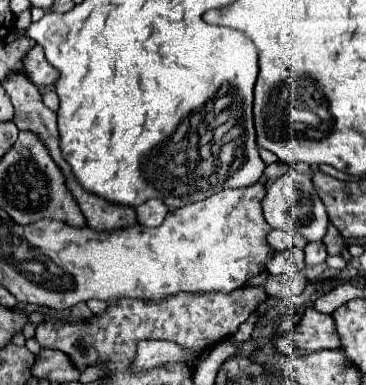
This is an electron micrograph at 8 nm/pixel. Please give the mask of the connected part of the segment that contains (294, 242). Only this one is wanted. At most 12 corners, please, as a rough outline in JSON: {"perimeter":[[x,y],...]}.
{"perimeter":[[270,230],[266,242],[274,252],[304,248],[298,234]]}

